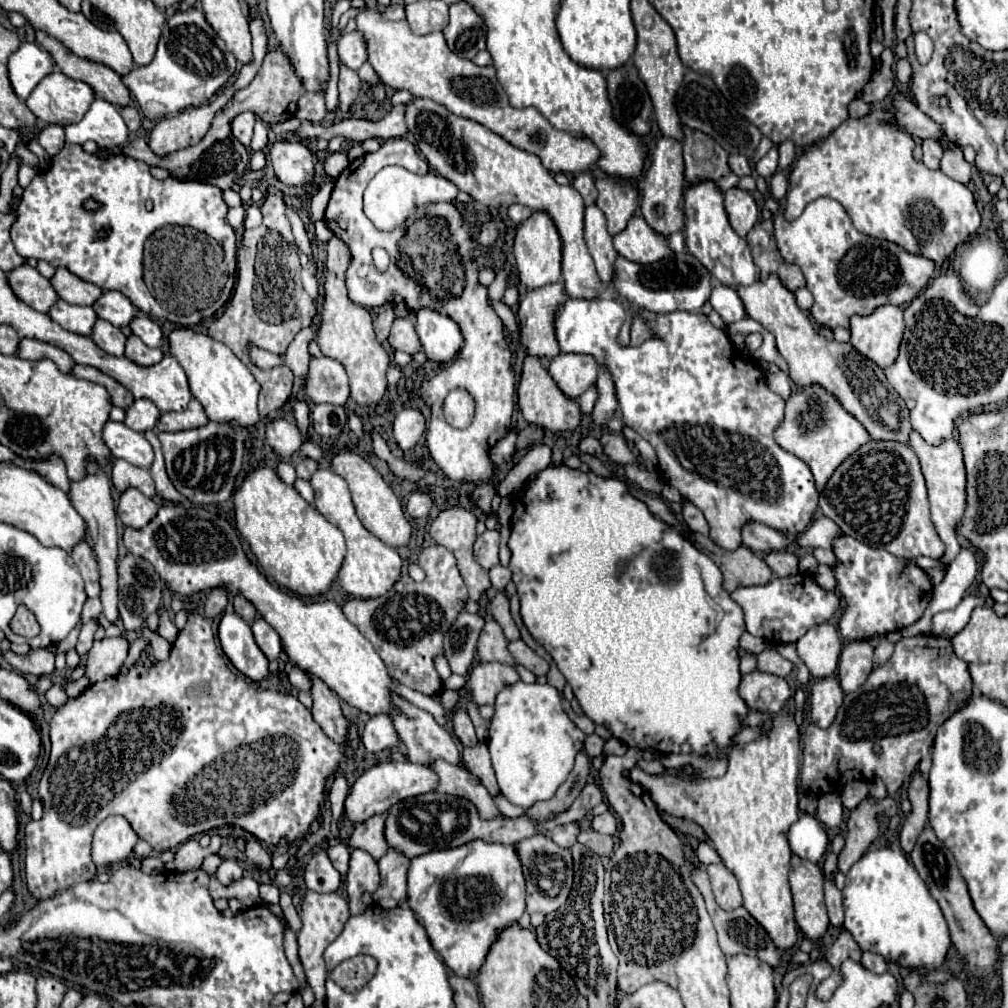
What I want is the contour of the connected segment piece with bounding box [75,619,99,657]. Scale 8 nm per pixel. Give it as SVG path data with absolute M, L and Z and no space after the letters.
M93 619L93 621L89 621L89 623L85 623L83 627L81 627L81 633L79 633L79 641L77 641L77 653L81 655L81 657L85 657L87 653L89 653L89 649L91 649L91 645L93 645L93 635L95 635L95 631L97 631L97 619Z

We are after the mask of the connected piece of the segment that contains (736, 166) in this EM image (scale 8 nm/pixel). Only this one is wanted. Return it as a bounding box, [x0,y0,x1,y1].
[729,155,751,177]

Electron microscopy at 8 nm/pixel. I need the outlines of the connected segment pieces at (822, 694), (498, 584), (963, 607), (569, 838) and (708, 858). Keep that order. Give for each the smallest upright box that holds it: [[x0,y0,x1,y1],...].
[[811,677,843,729],[489,565,511,591],[931,595,985,639],[551,825,577,847],[695,841,721,865]]

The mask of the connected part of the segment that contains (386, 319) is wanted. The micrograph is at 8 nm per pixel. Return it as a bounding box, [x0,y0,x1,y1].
[375,307,395,343]

